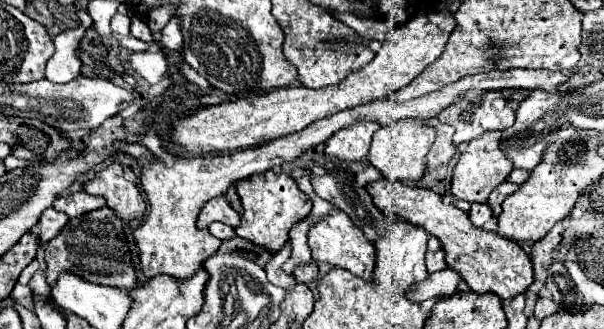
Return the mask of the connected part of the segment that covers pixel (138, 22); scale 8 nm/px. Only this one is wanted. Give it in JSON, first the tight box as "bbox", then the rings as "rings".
{"bbox":[130,16,154,42],"rings":[[[130,16],[130,34],[134,36],[134,38],[138,38],[138,40],[142,40],[142,42],[152,42],[154,40],[154,34],[150,32],[150,28],[142,22],[142,18],[138,18],[138,16]]]}

